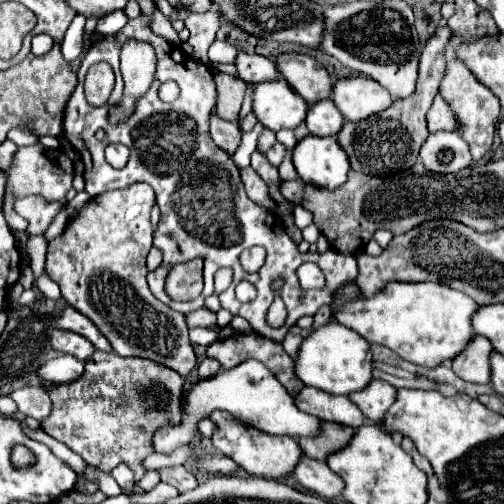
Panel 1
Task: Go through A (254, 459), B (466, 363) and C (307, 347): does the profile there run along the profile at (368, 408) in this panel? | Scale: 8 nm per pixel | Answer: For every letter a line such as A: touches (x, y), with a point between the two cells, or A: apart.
A: apart
B: apart
C: touches (362, 388)

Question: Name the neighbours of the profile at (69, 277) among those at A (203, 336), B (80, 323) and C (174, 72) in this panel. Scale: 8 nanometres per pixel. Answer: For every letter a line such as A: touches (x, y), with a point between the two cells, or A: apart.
A: touches (189, 337)
B: touches (94, 325)
C: touches (127, 186)

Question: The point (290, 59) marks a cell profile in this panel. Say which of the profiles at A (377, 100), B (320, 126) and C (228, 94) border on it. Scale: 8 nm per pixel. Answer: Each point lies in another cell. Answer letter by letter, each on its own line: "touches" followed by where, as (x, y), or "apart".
A: touches (332, 88)
B: touches (320, 100)
C: apart

